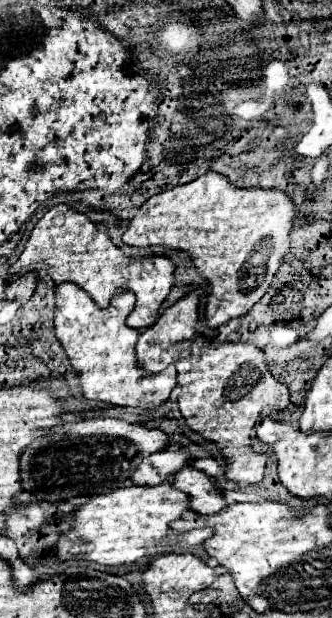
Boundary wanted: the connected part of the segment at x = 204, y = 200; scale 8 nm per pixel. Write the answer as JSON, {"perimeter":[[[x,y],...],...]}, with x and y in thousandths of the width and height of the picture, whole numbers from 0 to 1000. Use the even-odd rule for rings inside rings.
{"perimeter":[[[630,277],[575,296],[527,299],[449,319],[425,332],[419,345],[395,354],[389,371],[370,377],[370,390],[413,400],[497,396],[575,409],[587,432],[636,458],[636,471],[623,481],[623,523],[630,529],[666,529],[696,513],[744,506],[804,471],[816,451],[846,432],[846,419],[870,406],[870,377],[883,371],[889,345],[895,332],[858,309],[714,306],[678,283]]]}

